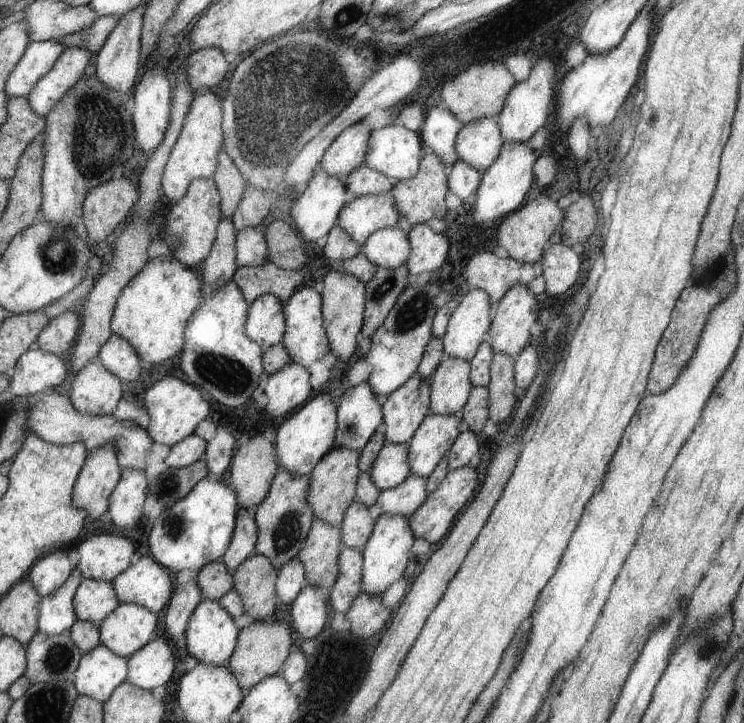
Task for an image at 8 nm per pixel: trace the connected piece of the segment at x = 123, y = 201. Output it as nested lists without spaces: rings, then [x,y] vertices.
[[[125,177],[110,179],[97,186],[85,198],[81,221],[84,233],[94,242],[107,240],[128,218],[130,210],[137,204],[136,200],[138,192]]]

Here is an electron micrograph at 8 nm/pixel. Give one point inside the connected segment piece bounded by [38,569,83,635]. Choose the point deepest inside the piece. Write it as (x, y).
(57, 614)

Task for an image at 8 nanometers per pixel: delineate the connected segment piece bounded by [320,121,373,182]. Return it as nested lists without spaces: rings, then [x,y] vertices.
[[[363,121],[346,127],[323,154],[320,168],[336,175],[342,182],[358,167],[365,164],[372,129]]]

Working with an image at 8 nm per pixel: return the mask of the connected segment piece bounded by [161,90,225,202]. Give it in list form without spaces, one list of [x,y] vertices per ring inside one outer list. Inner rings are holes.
[[[210,90],[196,95],[184,117],[182,130],[166,163],[161,189],[170,200],[180,201],[197,178],[210,178],[217,170],[218,154],[225,144],[224,107]]]

